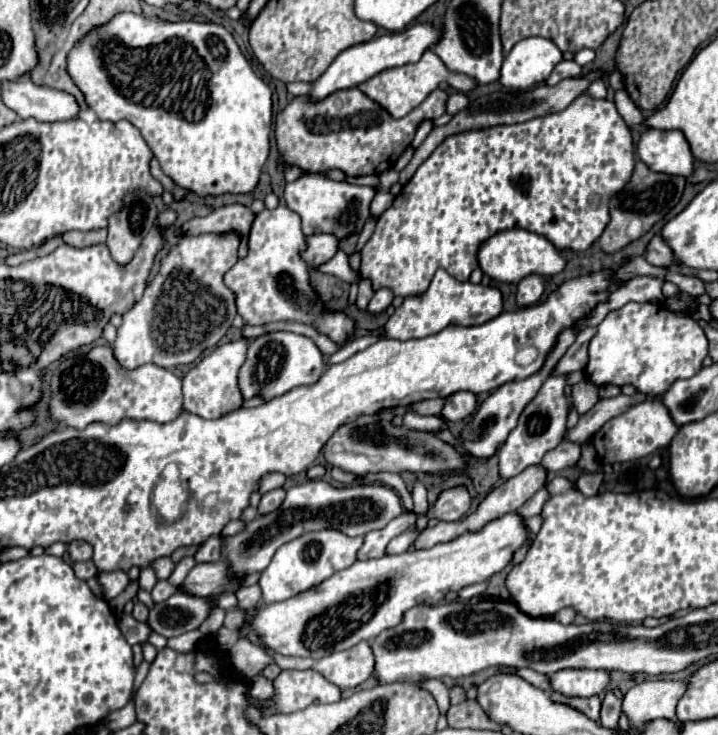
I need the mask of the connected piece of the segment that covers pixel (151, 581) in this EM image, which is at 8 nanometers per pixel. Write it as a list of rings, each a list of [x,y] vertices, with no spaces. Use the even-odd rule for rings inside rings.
[[[143,568],[143,570],[141,570],[141,576],[139,576],[139,586],[141,586],[143,590],[151,592],[151,588],[155,586],[155,582],[157,582],[155,572],[153,572],[151,568]]]

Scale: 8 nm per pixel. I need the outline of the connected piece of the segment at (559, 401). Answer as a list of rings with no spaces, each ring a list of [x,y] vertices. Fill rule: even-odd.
[[[549,376],[543,386],[539,388],[537,396],[525,406],[525,410],[519,416],[517,428],[507,436],[505,444],[499,450],[499,476],[501,478],[513,478],[519,472],[523,472],[527,466],[541,462],[541,458],[555,448],[563,436],[565,436],[565,422],[573,408],[571,400],[565,396],[565,386],[571,376]]]

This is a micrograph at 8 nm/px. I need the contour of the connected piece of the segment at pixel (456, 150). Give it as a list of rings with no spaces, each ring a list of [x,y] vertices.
[[[581,94],[579,98],[575,98],[565,110],[561,112],[553,112],[541,118],[533,118],[527,120],[523,124],[513,124],[513,126],[495,126],[495,128],[485,128],[485,130],[469,130],[469,132],[461,132],[455,136],[449,136],[415,172],[415,176],[401,188],[401,192],[395,196],[391,208],[387,208],[377,222],[377,228],[373,232],[373,236],[369,238],[369,242],[363,246],[361,250],[361,278],[371,282],[373,292],[381,290],[381,288],[389,288],[393,292],[393,296],[421,296],[427,290],[427,284],[431,282],[433,274],[443,268],[447,270],[451,276],[455,276],[457,280],[469,280],[471,272],[479,266],[477,264],[477,252],[481,248],[481,244],[485,240],[489,240],[493,234],[509,230],[509,228],[523,228],[541,236],[547,236],[559,250],[573,250],[573,252],[581,252],[587,250],[605,230],[607,222],[609,222],[609,200],[613,194],[617,194],[631,178],[635,166],[635,148],[633,148],[633,138],[631,132],[625,124],[625,120],[619,116],[617,108],[613,102],[609,100],[595,100],[589,94]]]

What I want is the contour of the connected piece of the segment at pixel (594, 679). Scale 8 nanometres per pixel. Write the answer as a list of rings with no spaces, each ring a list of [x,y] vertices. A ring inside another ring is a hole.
[[[567,668],[563,672],[549,674],[549,684],[553,692],[559,692],[567,698],[589,698],[601,694],[609,686],[609,672],[607,670],[575,670]]]

